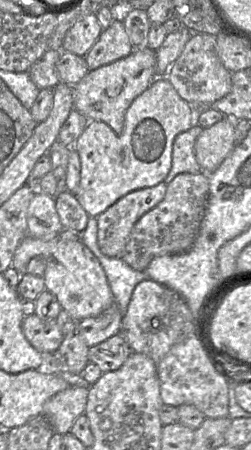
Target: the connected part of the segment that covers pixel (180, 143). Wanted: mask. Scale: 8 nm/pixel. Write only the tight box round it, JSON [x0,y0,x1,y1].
[164,125,203,185]

